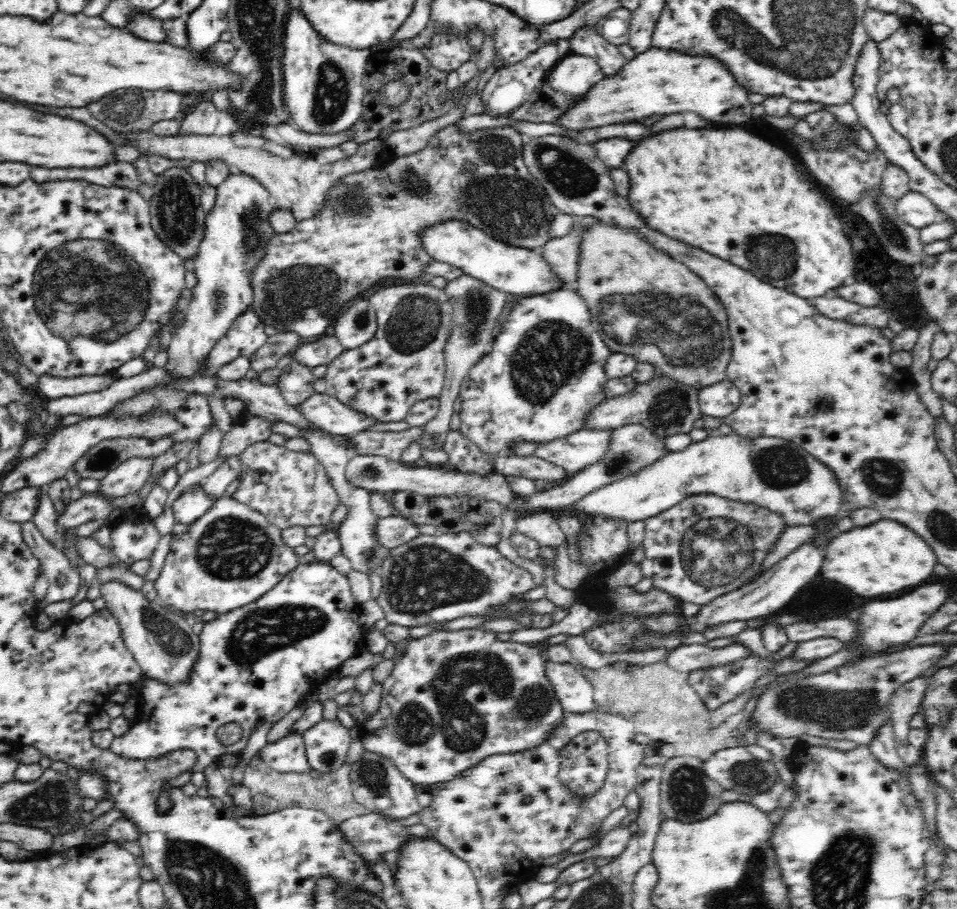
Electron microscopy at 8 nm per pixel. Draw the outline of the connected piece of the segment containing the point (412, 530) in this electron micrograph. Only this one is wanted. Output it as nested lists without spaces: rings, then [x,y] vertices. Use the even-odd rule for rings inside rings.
[[[401,515],[378,517],[376,522],[376,539],[380,541],[380,545],[388,549],[402,546],[420,535],[422,532],[418,529],[418,525]]]

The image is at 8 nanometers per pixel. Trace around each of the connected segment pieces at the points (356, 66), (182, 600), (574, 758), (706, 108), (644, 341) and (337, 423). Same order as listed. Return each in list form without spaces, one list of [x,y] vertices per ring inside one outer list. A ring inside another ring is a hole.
[[[294,8],[288,14],[284,28],[284,52],[281,60],[283,66],[283,100],[288,107],[291,121],[301,132],[310,135],[332,135],[352,128],[362,118],[364,106],[364,90],[362,86],[366,74],[369,56],[373,54],[370,48],[358,50],[346,46],[338,46],[322,38],[303,13]]]
[[[233,496],[219,498],[209,504],[207,511],[198,520],[195,520],[188,526],[187,531],[181,532],[180,534],[172,533],[170,548],[166,555],[164,566],[161,568],[158,580],[154,581],[157,599],[166,607],[174,606],[176,611],[183,611],[184,613],[193,614],[195,610],[203,610],[215,612],[218,615],[225,614],[232,610],[236,610],[236,608],[242,608],[246,606],[246,604],[254,602],[254,600],[258,600],[258,598],[264,596],[268,590],[272,590],[288,572],[292,572],[292,570],[296,568],[298,565],[298,557],[299,556],[294,553],[294,549],[284,543],[281,528],[272,524],[261,512],[254,511],[248,505],[238,502]]]
[[[594,731],[576,735],[562,751],[558,778],[576,799],[592,796],[609,771],[609,747],[606,739]]]
[[[649,48],[646,52],[636,55],[626,62],[628,66],[622,68],[620,74],[612,78],[604,78],[598,82],[586,98],[568,110],[568,114],[562,114],[556,118],[556,122],[570,131],[582,130],[582,128],[596,128],[596,126],[608,126],[616,122],[626,122],[626,120],[640,120],[656,114],[676,114],[676,112],[696,112],[698,116],[714,122],[748,122],[752,120],[752,102],[748,100],[748,90],[742,88],[726,64],[722,64],[716,58],[710,56],[690,56],[678,51],[666,49]]]
[[[599,221],[582,232],[579,257],[578,279],[573,289],[586,301],[592,324],[612,353],[629,354],[638,363],[649,362],[653,364],[655,376],[667,376],[698,390],[727,379],[732,339],[727,330],[725,306],[683,262],[656,250],[633,228],[618,228]]]
[[[315,392],[295,407],[306,421],[330,435],[355,435],[378,423],[326,393]]]

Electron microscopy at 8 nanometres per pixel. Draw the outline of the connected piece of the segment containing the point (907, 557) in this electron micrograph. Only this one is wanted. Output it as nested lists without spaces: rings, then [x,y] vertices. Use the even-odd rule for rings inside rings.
[[[878,520],[864,528],[852,528],[824,549],[826,558],[820,568],[821,576],[848,586],[860,596],[882,596],[920,586],[932,578],[934,566],[938,564],[932,548],[916,532],[894,520]]]

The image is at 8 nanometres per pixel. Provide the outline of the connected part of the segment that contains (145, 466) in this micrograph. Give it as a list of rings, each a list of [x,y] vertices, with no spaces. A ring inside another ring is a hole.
[[[129,458],[100,480],[98,493],[112,498],[134,494],[146,484],[152,466],[153,458]]]

